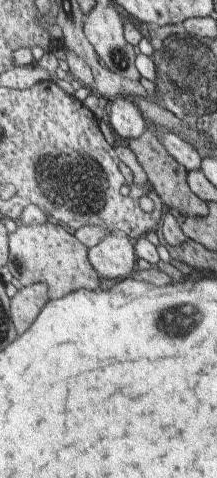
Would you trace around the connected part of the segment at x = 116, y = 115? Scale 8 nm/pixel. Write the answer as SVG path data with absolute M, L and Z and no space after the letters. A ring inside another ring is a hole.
M120 96L112 100L109 125L118 137L122 139L136 139L144 133L145 123L139 107L126 96Z

